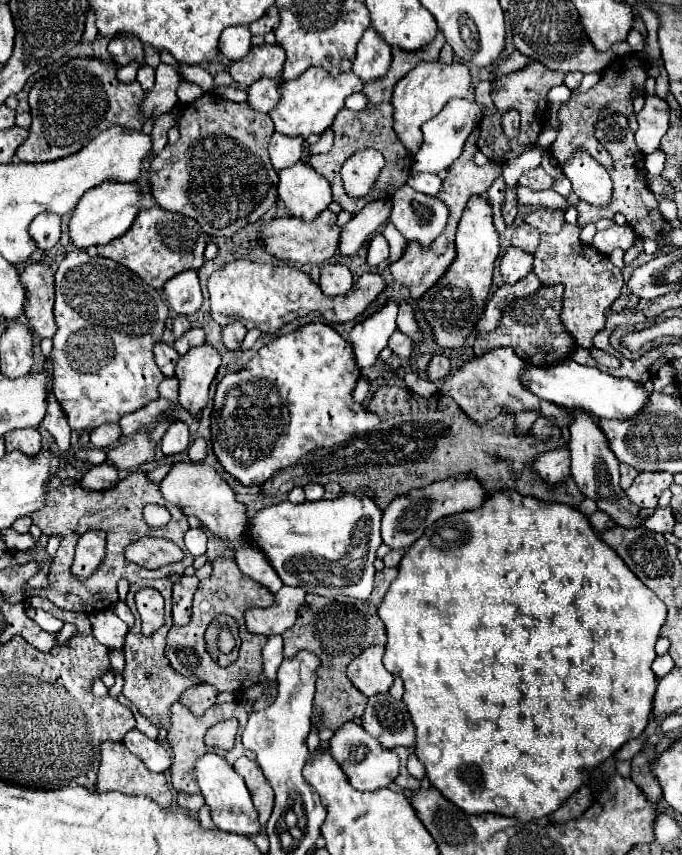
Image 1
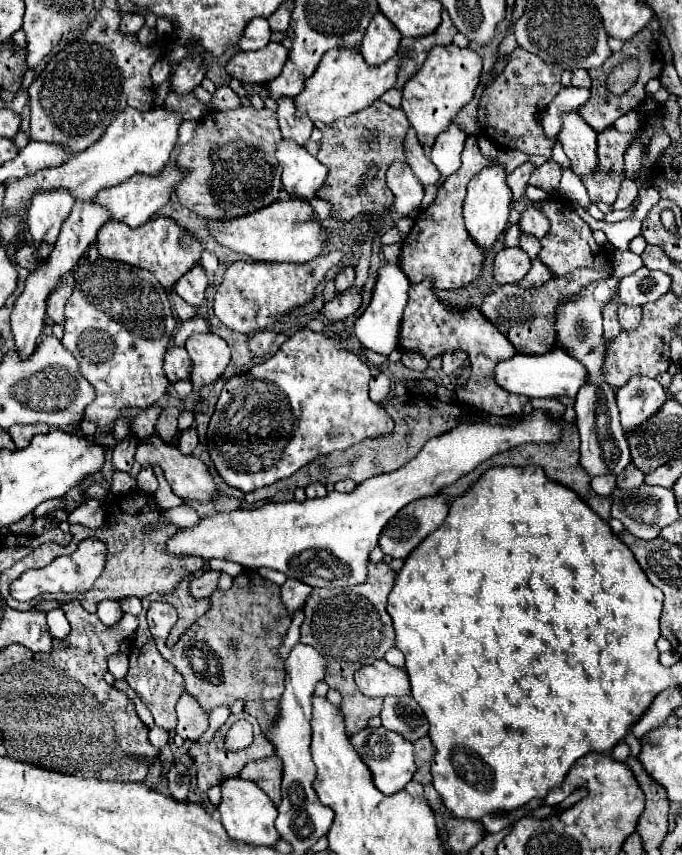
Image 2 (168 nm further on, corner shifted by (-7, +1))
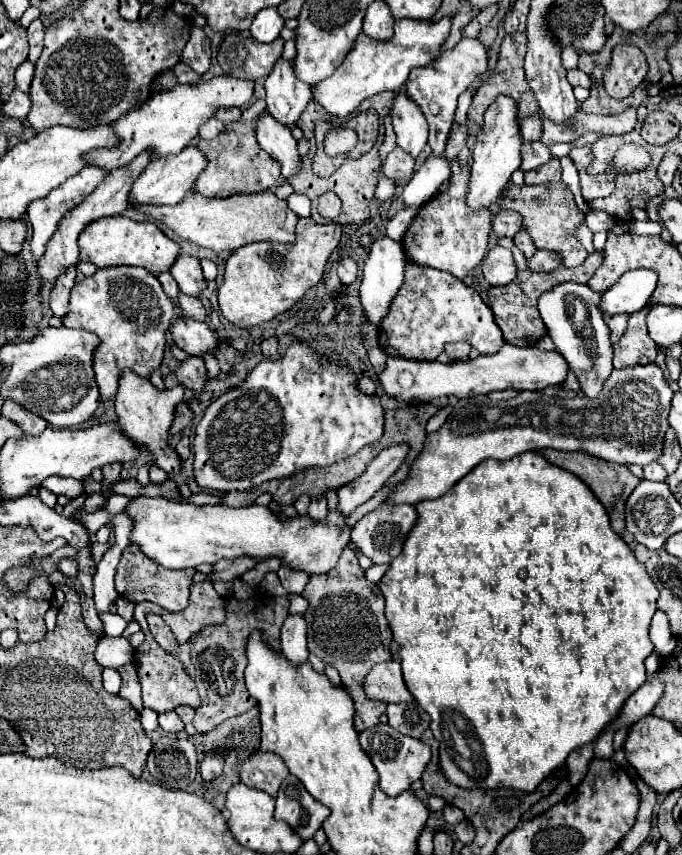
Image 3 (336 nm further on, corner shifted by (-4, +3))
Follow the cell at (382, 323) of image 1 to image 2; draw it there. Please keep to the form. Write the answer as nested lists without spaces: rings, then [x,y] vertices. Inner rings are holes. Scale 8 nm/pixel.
[[[385,262],[377,270],[377,282],[375,282],[375,288],[373,288],[371,302],[355,322],[355,336],[359,338],[359,342],[365,348],[369,348],[373,352],[379,352],[379,354],[385,354],[385,356],[389,356],[393,350],[397,350],[399,322],[401,322],[401,316],[403,316],[403,310],[405,310],[405,304],[407,304],[409,286],[411,286],[411,282],[397,262]]]

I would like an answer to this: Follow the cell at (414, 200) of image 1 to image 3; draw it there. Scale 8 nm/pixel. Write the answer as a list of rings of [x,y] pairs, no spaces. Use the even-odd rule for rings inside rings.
[[[394,148],[386,160],[384,160],[384,166],[382,166],[382,172],[386,178],[394,180],[396,184],[402,180],[402,178],[408,178],[414,174],[414,160],[402,150],[402,148]]]

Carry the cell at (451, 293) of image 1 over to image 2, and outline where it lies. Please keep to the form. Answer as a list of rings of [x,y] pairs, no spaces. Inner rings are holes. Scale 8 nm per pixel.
[[[491,162],[487,168],[483,168],[469,184],[467,184],[467,198],[463,204],[463,218],[467,224],[467,230],[471,238],[483,246],[485,250],[491,250],[499,234],[503,234],[509,218],[509,204],[511,204],[511,188],[507,186],[507,172],[503,164]]]

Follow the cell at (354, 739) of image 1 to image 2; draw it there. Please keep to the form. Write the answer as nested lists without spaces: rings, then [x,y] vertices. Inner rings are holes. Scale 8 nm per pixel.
[[[383,726],[365,728],[365,730],[357,732],[357,734],[353,734],[351,736],[351,744],[357,750],[357,754],[363,758],[363,762],[369,766],[377,790],[381,790],[385,796],[391,796],[391,794],[403,790],[405,784],[413,778],[413,774],[417,770],[413,744],[407,742],[401,734],[385,730]]]

